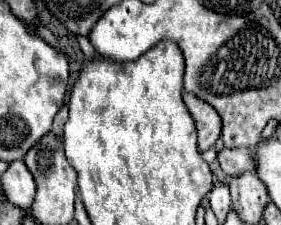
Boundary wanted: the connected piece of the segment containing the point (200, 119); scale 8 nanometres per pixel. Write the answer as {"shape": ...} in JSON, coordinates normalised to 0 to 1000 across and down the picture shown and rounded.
{"shape":[[[651,413],[651,449],[673,484],[673,502],[694,529],[701,600],[708,600],[708,671],[730,671],[765,644],[765,627],[786,609],[786,520],[779,502],[722,440],[708,440],[687,413]]]}

